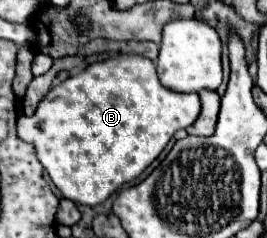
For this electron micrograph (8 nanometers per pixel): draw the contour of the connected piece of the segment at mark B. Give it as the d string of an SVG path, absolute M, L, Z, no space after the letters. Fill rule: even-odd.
M118 55L70 75L52 87L38 103L32 117L18 119L18 135L32 143L38 161L48 171L60 193L82 205L104 203L120 185L134 181L166 147L178 129L190 127L200 115L198 93L176 93L166 89L156 75L156 65L140 55Z

